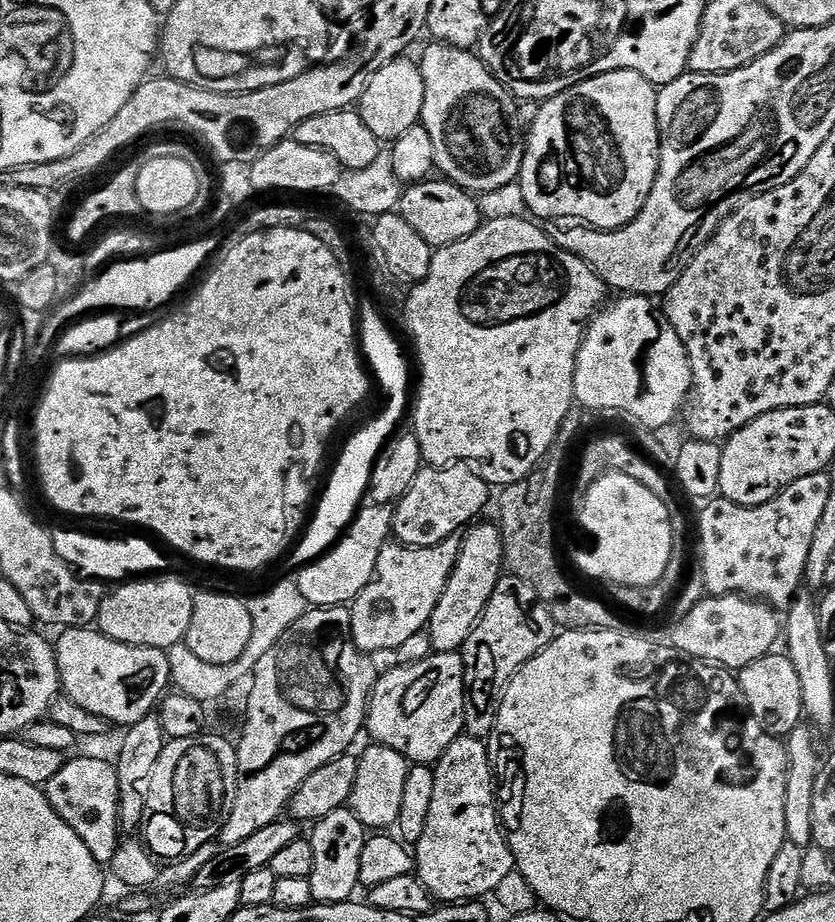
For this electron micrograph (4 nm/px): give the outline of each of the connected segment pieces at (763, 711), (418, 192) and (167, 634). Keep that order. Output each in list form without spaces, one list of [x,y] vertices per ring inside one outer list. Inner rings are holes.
[[[769,654],[750,662],[738,672],[738,683],[747,711],[771,736],[787,738],[802,723],[805,715],[802,698],[802,684],[798,682],[797,671],[787,655]]]
[[[429,178],[418,184],[407,185],[400,193],[398,211],[402,218],[406,218],[406,222],[410,222],[410,226],[414,226],[414,230],[418,230],[418,234],[422,234],[422,238],[426,238],[426,242],[433,250],[445,248],[470,234],[474,234],[474,230],[478,230],[482,223],[479,199],[467,188],[459,188],[457,184],[443,178]]]
[[[144,578],[121,583],[117,592],[105,595],[98,617],[99,631],[123,644],[165,650],[174,647],[183,641],[190,626],[190,597],[184,592],[184,583],[148,584]]]

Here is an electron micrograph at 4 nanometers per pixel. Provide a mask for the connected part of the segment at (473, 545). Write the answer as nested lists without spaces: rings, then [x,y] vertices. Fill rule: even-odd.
[[[473,523],[463,533],[458,562],[446,582],[446,590],[442,590],[442,598],[438,598],[438,606],[434,606],[434,614],[426,629],[430,634],[433,652],[460,652],[463,649],[466,638],[470,638],[474,626],[480,621],[480,615],[486,610],[490,602],[490,594],[494,594],[494,586],[500,580],[502,569],[505,567],[504,539],[499,527],[495,523],[480,523]]]

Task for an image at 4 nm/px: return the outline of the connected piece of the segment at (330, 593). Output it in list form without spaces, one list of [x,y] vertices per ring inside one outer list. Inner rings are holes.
[[[371,502],[365,503],[359,509],[341,535],[336,552],[333,552],[323,564],[314,562],[302,575],[298,590],[302,590],[302,598],[309,606],[317,608],[348,606],[358,594],[362,594],[362,590],[366,590],[372,575],[376,572],[378,554],[382,554],[382,550],[390,543],[392,513],[393,509],[389,505]]]

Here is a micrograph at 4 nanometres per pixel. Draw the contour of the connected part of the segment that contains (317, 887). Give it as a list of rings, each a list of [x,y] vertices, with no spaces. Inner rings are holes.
[[[345,806],[334,810],[334,814],[326,814],[326,818],[315,821],[316,828],[310,833],[314,846],[314,870],[308,877],[314,890],[314,901],[318,904],[346,902],[357,895],[356,888],[361,887],[359,867],[361,865],[362,848],[366,839],[366,829],[362,822]]]

